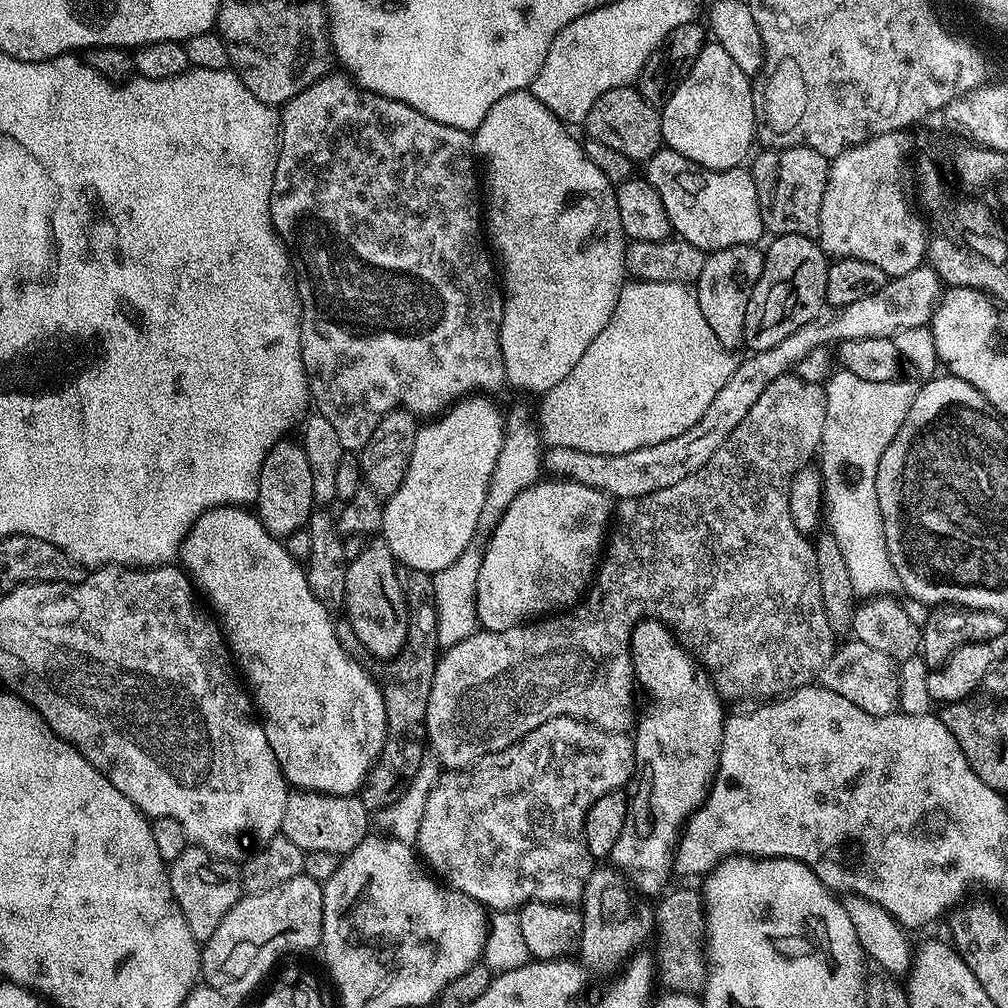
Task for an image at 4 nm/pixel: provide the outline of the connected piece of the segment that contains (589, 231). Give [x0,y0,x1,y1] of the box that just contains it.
[474,90,626,394]

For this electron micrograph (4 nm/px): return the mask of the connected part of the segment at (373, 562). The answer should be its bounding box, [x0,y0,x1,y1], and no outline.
[343,538,408,662]

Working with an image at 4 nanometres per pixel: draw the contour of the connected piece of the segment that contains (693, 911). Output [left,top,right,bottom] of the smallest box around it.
[654,888,708,996]

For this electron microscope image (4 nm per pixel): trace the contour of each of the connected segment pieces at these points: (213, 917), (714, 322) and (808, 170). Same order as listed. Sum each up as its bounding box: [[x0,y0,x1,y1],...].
[[168,846,242,942],[694,244,764,350],[750,146,829,237]]

